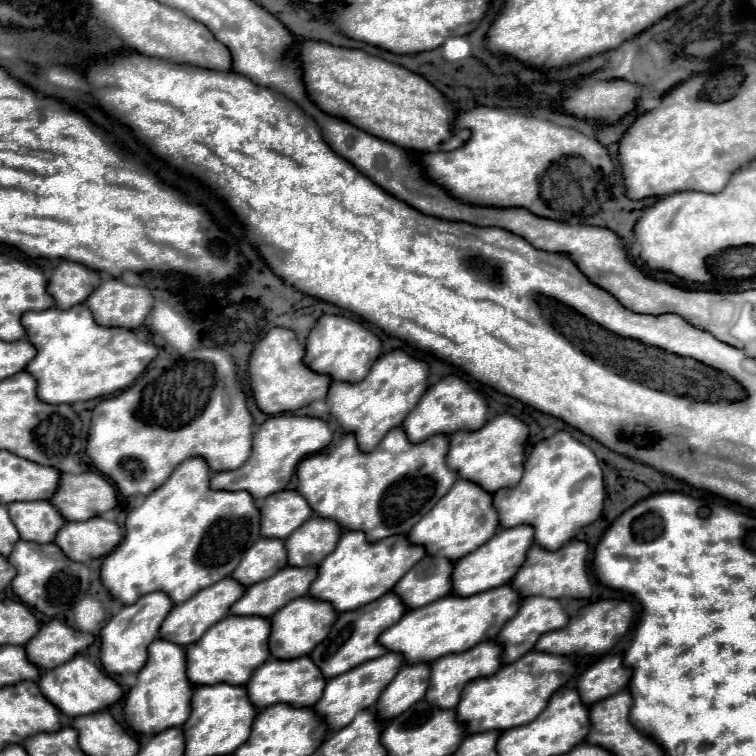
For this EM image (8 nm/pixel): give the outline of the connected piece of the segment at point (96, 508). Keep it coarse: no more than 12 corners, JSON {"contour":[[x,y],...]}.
{"contour":[[96,472],[62,474],[50,500],[66,520],[90,520],[118,506]]}

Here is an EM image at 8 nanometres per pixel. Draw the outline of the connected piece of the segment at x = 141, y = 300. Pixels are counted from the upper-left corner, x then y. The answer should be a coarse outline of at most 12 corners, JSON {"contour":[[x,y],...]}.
{"contour":[[106,278],[86,300],[100,326],[136,330],[154,298]]}

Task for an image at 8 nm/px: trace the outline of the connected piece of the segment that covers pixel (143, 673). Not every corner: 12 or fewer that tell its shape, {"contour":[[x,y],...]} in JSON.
{"contour":[[156,638],[124,702],[154,736],[190,716],[194,686],[180,644]]}

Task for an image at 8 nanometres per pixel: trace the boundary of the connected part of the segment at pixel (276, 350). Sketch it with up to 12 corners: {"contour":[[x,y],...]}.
{"contour":[[272,328],[250,356],[266,414],[326,400],[330,376],[302,364],[302,344]]}

